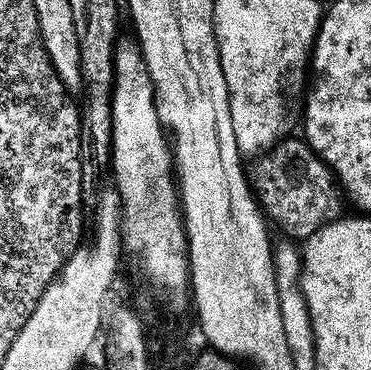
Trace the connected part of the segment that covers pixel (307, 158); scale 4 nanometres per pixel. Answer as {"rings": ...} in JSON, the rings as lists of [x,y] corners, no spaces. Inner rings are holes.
{"rings":[[[304,138],[281,141],[282,139],[269,151],[274,150],[270,153],[269,160],[263,159],[264,157],[257,159],[257,168],[251,171],[252,176],[253,173],[255,175],[251,186],[268,222],[274,228],[277,226],[283,234],[304,241],[323,225],[336,223],[342,218],[343,192],[328,165],[312,151]]]}

